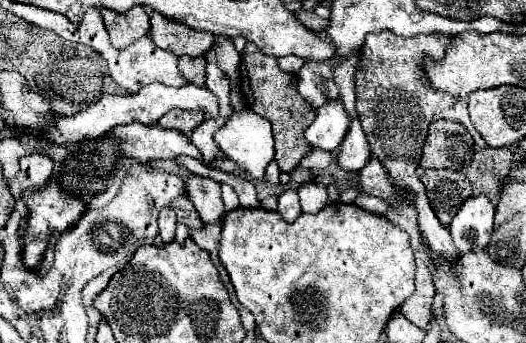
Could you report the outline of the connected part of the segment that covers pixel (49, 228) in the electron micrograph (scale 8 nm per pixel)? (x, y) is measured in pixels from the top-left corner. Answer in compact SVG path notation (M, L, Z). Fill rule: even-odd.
M52 181L44 183L40 189L24 191L22 193L22 201L28 207L28 217L26 217L28 225L26 225L24 235L22 235L22 261L24 261L24 251L30 249L30 241L46 241L48 243L48 235L66 231L86 211L86 203L84 201L76 201L76 197L68 197L68 193L64 193L60 189L60 185L52 185Z

